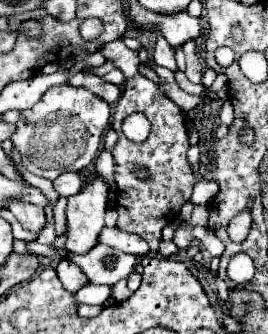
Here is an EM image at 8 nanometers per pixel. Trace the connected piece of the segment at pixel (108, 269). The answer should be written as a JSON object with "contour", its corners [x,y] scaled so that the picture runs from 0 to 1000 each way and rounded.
{"contour":[[[358,731],[336,754],[321,760],[276,760],[269,784],[291,790],[328,838],[343,850],[433,850],[455,832],[478,832],[478,820],[507,796],[507,766],[425,749],[396,731]]]}

